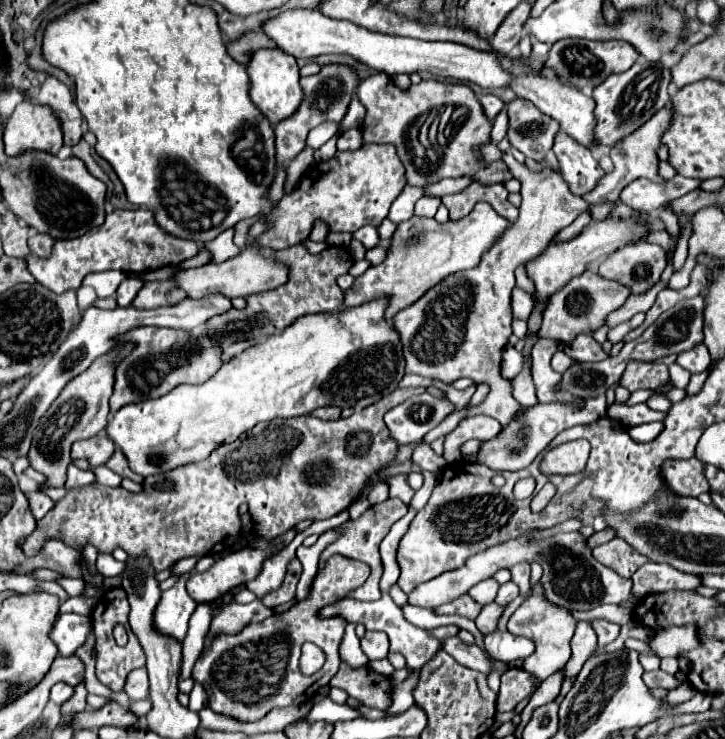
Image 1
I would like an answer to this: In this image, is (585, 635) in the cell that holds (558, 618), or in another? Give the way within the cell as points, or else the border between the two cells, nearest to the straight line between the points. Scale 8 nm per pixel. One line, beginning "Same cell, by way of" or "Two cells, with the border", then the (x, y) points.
Two cells, with the border (560, 671), (567, 664), (569, 658), (571, 658), (572, 650), (570, 643), (577, 629), (578, 622)

